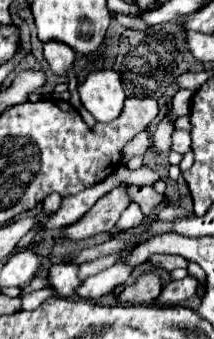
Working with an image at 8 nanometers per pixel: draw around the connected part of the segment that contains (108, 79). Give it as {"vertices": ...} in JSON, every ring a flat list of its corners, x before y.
{"vertices":[[112,68,90,72,76,90,80,94,84,108,98,122,110,122,122,112,122,102,126,94,120,84,118,72]]}

